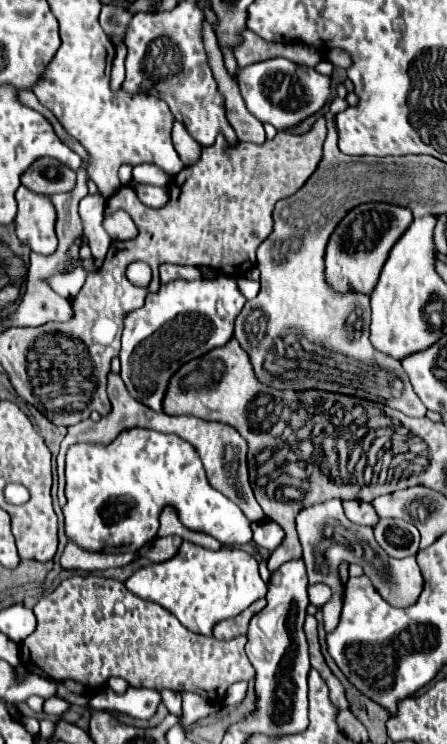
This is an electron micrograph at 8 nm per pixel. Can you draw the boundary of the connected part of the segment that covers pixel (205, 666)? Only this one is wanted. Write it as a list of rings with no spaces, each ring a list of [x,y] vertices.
[[[73,576],[63,580],[49,596],[41,598],[33,608],[37,616],[37,628],[21,642],[21,662],[33,674],[41,678],[63,682],[67,678],[81,682],[89,694],[95,694],[107,684],[111,676],[119,676],[129,682],[133,688],[151,688],[151,690],[191,690],[201,694],[207,702],[219,706],[225,700],[225,692],[235,682],[249,682],[255,678],[255,668],[251,666],[245,654],[245,636],[233,640],[217,640],[213,636],[201,636],[187,630],[169,610],[155,602],[145,602],[131,594],[123,582],[115,578],[101,576]]]

